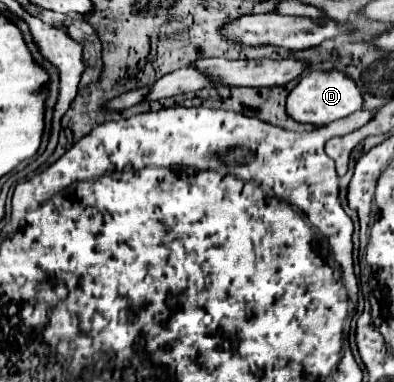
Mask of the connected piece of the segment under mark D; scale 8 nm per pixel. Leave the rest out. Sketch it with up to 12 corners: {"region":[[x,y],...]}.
{"region":[[310,71],[290,91],[292,119],[326,125],[362,107],[342,71]]}

